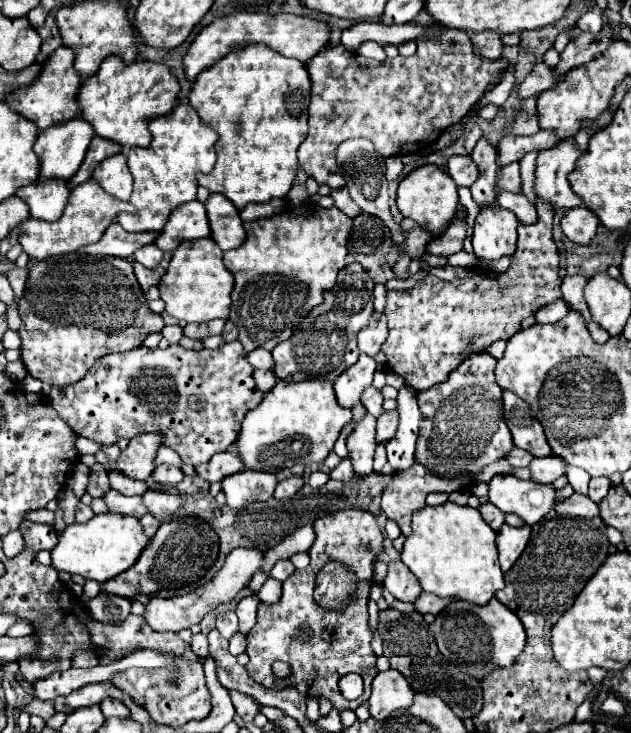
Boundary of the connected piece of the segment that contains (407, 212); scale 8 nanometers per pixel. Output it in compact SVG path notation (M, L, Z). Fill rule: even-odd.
M437 165L417 167L399 183L399 189L397 189L397 207L401 215L427 227L429 231L443 229L443 223L447 223L451 215L455 215L457 203L459 203L459 197L457 197L455 181L447 175L447 171L439 169Z

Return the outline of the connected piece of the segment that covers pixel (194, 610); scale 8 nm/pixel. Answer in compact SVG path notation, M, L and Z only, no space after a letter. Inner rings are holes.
M239 547L239 549L233 549L227 559L225 559L225 565L223 569L211 579L207 581L205 585L201 585L199 589L195 589L193 593L185 593L185 595L177 595L177 597L169 597L169 599L163 599L163 597L151 597L151 601L147 603L145 607L145 621L151 629L155 631L181 631L181 629L189 629L191 625L195 623L201 623L201 619L217 609L219 605L223 603L229 603L237 593L239 589L245 587L247 579L251 579L253 573L259 571L259 563L263 559L263 551L261 549L245 549L245 547Z

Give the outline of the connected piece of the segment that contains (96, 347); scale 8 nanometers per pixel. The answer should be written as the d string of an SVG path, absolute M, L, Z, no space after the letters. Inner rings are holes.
M67 253L67 255L59 255L59 257L47 257L45 261L35 261L33 265L31 265L31 261L29 261L29 277L27 277L27 285L25 285L25 293L23 293L23 297L19 299L19 317L21 317L21 321L23 321L23 325L21 325L21 329L19 329L19 337L21 337L21 359L23 359L23 363L25 363L25 367L27 367L27 371L29 371L29 375L31 377L35 377L35 379L39 379L39 381L43 381L43 383L49 383L49 385L57 385L57 387L63 387L63 385L69 385L69 383L75 383L75 381L79 381L81 377L84 377L89 370L89 367L95 363L95 359L99 359L101 355L107 355L107 353L115 353L115 351L129 351L129 349L135 349L135 347L139 347L141 343L143 343L143 339L153 331L161 331L163 327L165 327L165 323L163 323L163 319L161 319L161 315L157 315L157 313L153 313L153 317L151 317L151 311L149 311L149 307L147 307L147 299L145 299L145 295L143 295L143 291L141 291L141 287L139 287L139 283L137 283L137 277L135 277L135 273L133 273L133 263L131 261L127 261L127 259L123 259L123 257L109 257L109 255L87 255L87 253ZM105 311L109 311L109 313L113 313L113 317L115 319L105 319Z

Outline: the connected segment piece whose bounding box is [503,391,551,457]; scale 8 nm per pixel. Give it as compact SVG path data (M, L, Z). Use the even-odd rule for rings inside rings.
M507 391L503 393L503 403L505 403L505 421L513 435L513 443L535 457L549 457L551 447L547 447L543 427L533 417L527 403L523 403L523 399Z

